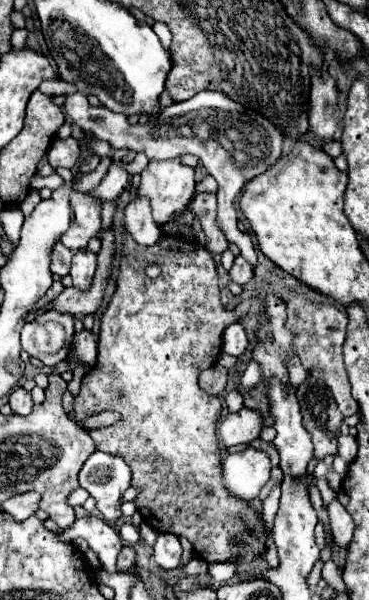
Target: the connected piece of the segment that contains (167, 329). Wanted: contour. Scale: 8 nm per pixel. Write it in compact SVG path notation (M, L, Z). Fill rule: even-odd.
M124 233L116 293L102 317L98 363L84 375L80 395L74 397L76 423L86 419L82 415L100 413L104 409L122 415L120 423L90 431L96 449L114 453L132 467L132 485L142 489L134 503L146 523L156 531L186 537L198 557L208 563L254 561L266 551L270 537L262 517L246 501L230 495L222 483L222 455L216 439L216 421L222 403L218 397L212 397L198 387L198 373L212 367L222 353L222 331L236 323L246 311L246 305L240 305L236 311L224 309L220 303L216 263L200 243L192 245L164 237L152 247L140 247L128 233ZM148 263L160 265L160 275L156 279L146 277L144 267Z

